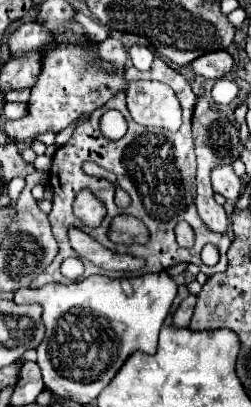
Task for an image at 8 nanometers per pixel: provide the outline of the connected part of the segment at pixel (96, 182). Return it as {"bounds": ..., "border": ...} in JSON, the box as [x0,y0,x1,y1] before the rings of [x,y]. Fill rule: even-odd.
{"bounds":[28,57,232,287],"border":[[[160,57],[154,59],[150,71],[142,73],[134,67],[126,69],[124,73],[124,79],[126,81],[138,81],[138,79],[154,79],[156,81],[162,81],[166,85],[172,87],[172,91],[176,93],[178,101],[180,101],[180,107],[182,107],[182,127],[178,133],[170,133],[170,131],[164,131],[164,129],[156,129],[156,127],[140,127],[138,123],[134,123],[134,119],[128,115],[128,107],[126,107],[126,99],[124,95],[114,95],[104,107],[96,109],[88,121],[84,121],[82,125],[78,125],[74,129],[74,135],[70,137],[70,141],[64,145],[64,147],[58,147],[54,157],[52,157],[52,169],[50,169],[50,187],[54,191],[54,207],[48,215],[50,219],[50,225],[52,225],[52,233],[60,245],[60,251],[56,255],[56,259],[52,261],[50,267],[46,267],[28,287],[44,287],[46,283],[72,283],[74,279],[66,279],[62,273],[60,273],[60,265],[64,259],[68,257],[78,257],[74,253],[74,249],[70,247],[70,241],[68,241],[68,227],[74,225],[74,227],[80,227],[84,233],[92,235],[98,243],[102,243],[104,247],[112,249],[114,253],[128,253],[128,255],[134,255],[134,257],[142,257],[146,261],[146,267],[136,271],[136,273],[124,273],[124,271],[104,271],[96,265],[92,265],[90,261],[82,261],[84,263],[84,273],[82,277],[78,277],[76,281],[82,281],[84,277],[90,277],[90,275],[106,275],[106,277],[132,277],[132,275],[144,275],[144,273],[160,273],[160,271],[166,271],[168,267],[172,265],[178,265],[178,263],[194,263],[200,267],[202,273],[206,275],[214,275],[214,273],[222,273],[228,269],[228,259],[226,259],[226,251],[232,243],[232,239],[228,237],[228,233],[224,235],[216,235],[214,231],[208,231],[208,227],[204,227],[204,223],[200,223],[200,217],[196,215],[196,205],[194,205],[194,195],[196,195],[196,155],[194,155],[194,141],[192,141],[192,113],[194,113],[194,101],[196,101],[196,95],[192,93],[192,87],[190,83],[184,79],[184,75],[180,75],[176,69],[172,69],[170,65],[166,65]],[[110,109],[118,109],[126,123],[128,123],[128,133],[120,139],[120,141],[108,141],[102,137],[102,133],[98,131],[100,129],[100,117],[110,111]],[[84,161],[94,161],[98,163],[100,167],[108,169],[114,173],[114,181],[108,181],[108,179],[100,179],[100,177],[90,177],[82,171],[82,163]],[[84,187],[92,189],[106,205],[108,209],[108,215],[106,219],[102,221],[100,227],[96,229],[90,229],[86,225],[80,223],[80,219],[76,219],[76,215],[72,213],[72,203],[74,203],[74,197],[78,191],[82,191]],[[116,187],[122,187],[128,195],[130,195],[130,205],[128,207],[116,207],[114,203],[114,191]],[[120,213],[126,213],[126,215],[132,215],[132,217],[138,217],[150,231],[150,241],[146,245],[130,245],[130,247],[124,247],[124,245],[116,245],[112,247],[114,243],[108,239],[108,227],[110,227],[110,221],[114,219],[114,215],[120,215]],[[178,221],[186,221],[192,229],[194,229],[194,235],[196,235],[196,241],[194,241],[194,247],[192,249],[184,249],[176,243],[176,237],[174,237],[174,227]],[[206,243],[212,243],[218,247],[220,251],[220,261],[218,265],[214,267],[206,267],[202,261],[200,261],[200,251]]]}

